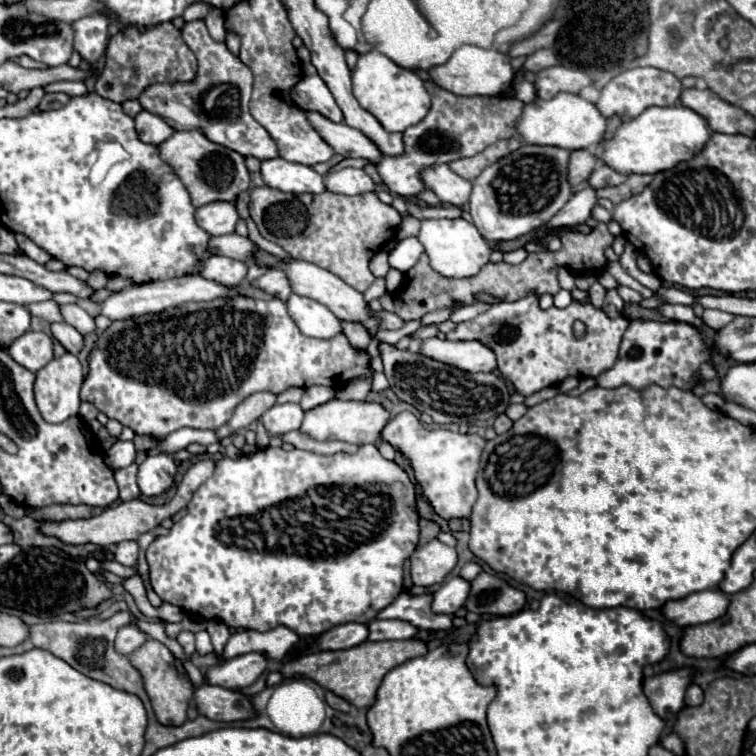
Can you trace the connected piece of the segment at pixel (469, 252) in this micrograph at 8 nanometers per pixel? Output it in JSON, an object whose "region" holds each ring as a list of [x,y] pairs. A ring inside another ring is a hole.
{"region":[[[462,218],[458,220],[422,220],[418,240],[424,244],[430,258],[430,266],[448,278],[476,276],[484,264],[490,262],[490,244],[478,232],[478,228]]]}

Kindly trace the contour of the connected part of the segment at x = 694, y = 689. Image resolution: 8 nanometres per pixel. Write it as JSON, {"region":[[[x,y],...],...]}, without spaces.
{"region":[[[692,684],[688,690],[686,690],[686,706],[700,706],[704,700],[704,692],[698,684]]]}

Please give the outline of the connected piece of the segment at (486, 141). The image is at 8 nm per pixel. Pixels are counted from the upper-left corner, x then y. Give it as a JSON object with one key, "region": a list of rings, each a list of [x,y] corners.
{"region":[[[426,82],[426,86],[430,88],[432,96],[430,112],[424,116],[422,122],[404,130],[404,152],[398,156],[388,156],[386,160],[382,160],[382,164],[378,164],[378,172],[388,190],[406,200],[414,200],[420,192],[426,190],[422,178],[426,168],[476,156],[498,140],[518,136],[516,126],[524,108],[524,102],[520,102],[518,98],[466,98],[444,92],[432,82]]]}

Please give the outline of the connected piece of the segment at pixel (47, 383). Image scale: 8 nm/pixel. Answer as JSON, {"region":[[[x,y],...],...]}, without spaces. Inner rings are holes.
{"region":[[[70,352],[62,358],[50,360],[50,364],[36,372],[34,396],[46,422],[64,422],[78,414],[82,380],[82,364]]]}

